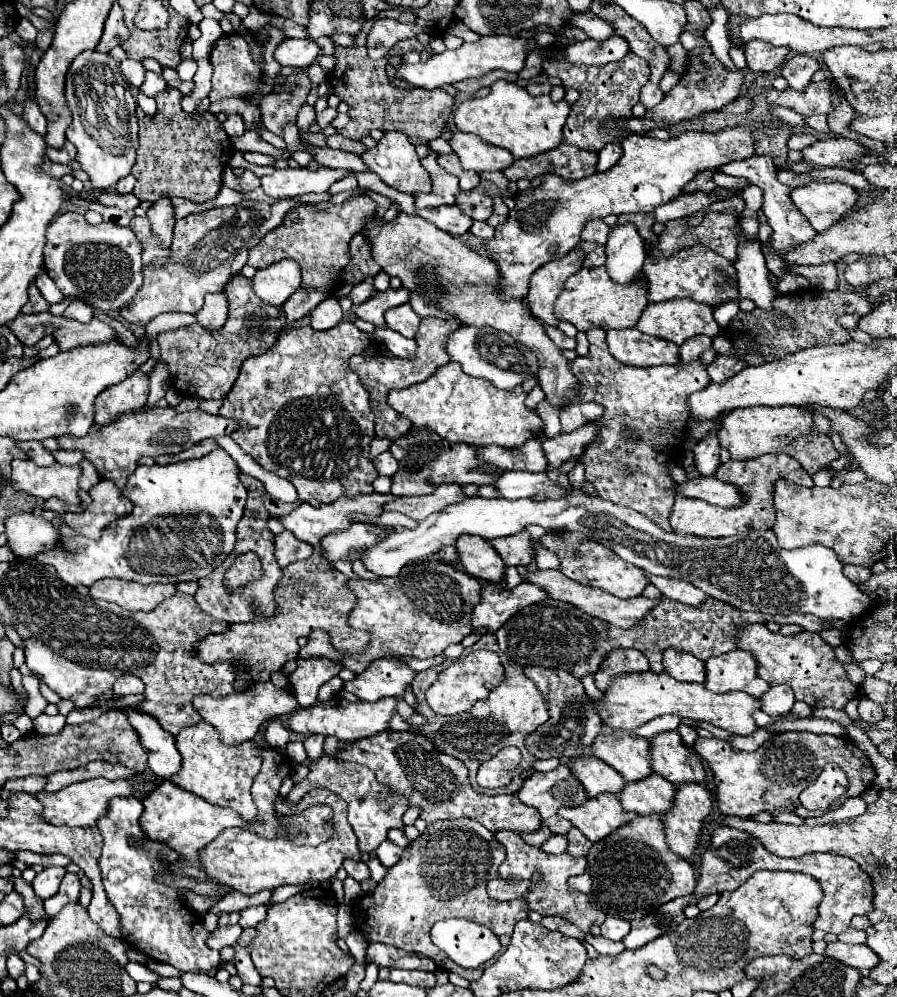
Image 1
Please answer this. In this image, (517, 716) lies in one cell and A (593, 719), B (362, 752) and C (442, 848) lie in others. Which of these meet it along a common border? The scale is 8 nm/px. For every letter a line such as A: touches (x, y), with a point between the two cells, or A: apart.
A: touches (548, 712)
B: touches (457, 759)
C: apart

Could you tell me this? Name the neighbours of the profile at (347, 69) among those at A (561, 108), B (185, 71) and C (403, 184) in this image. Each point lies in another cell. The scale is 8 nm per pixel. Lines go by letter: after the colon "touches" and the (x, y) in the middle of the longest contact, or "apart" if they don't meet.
A: touches (452, 111)
B: apart
C: touches (403, 133)

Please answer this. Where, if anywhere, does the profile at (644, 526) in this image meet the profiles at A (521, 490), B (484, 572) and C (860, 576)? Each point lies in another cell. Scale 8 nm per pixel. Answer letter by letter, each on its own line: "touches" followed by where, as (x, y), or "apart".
A: touches (535, 497)
B: touches (472, 534)
C: touches (847, 577)

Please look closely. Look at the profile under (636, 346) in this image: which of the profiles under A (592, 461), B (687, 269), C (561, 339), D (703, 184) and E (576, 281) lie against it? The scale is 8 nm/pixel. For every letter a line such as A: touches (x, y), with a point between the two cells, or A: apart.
A: touches (629, 364)
B: apart
C: apart
D: apart
E: touches (620, 328)

